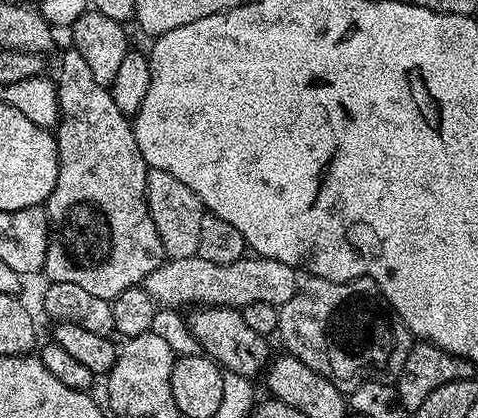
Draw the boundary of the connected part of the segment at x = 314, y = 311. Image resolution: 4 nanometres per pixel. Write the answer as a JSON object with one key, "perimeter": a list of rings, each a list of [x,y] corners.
{"perimeter":[[[356,277],[350,281],[337,279],[308,278],[295,295],[279,308],[279,330],[277,339],[284,343],[286,354],[297,357],[309,365],[321,377],[325,377],[337,389],[350,393],[367,379],[382,379],[398,376],[405,357],[411,352],[413,336],[407,330],[399,314],[387,304],[372,279]]]}

